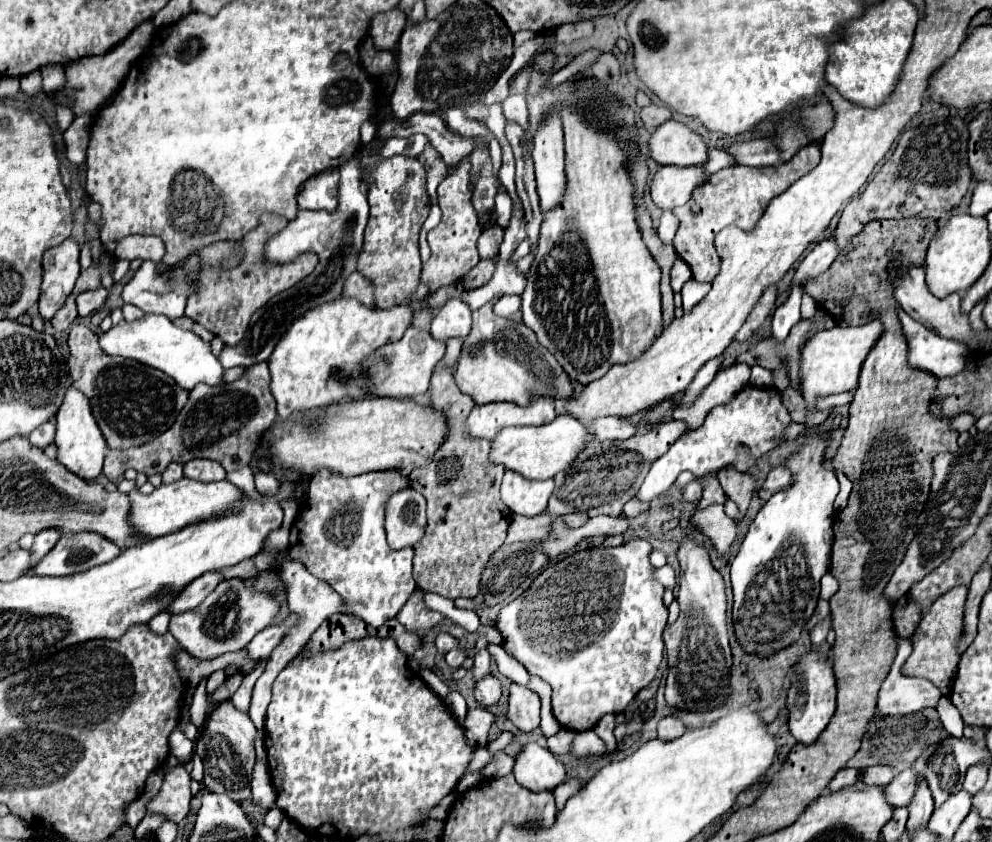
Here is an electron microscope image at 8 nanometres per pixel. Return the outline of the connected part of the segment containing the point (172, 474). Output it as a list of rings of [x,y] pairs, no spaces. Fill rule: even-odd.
[[[171,463],[167,467],[167,471],[163,473],[163,483],[173,483],[173,481],[179,481],[179,479],[183,479],[183,465]]]

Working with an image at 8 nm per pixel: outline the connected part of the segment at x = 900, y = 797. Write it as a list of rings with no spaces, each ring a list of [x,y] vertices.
[[[905,769],[899,775],[893,777],[893,781],[887,785],[887,801],[893,807],[907,807],[907,803],[913,799],[917,787],[917,775],[913,769]]]

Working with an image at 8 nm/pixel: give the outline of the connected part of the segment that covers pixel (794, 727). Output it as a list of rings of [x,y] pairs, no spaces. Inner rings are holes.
[[[809,651],[799,659],[799,669],[795,671],[787,705],[789,705],[789,729],[797,743],[811,745],[823,733],[827,723],[835,713],[835,675],[827,657],[821,657],[817,651]]]

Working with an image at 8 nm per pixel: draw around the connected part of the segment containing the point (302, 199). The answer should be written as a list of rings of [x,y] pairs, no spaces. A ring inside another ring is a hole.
[[[321,171],[319,175],[313,175],[303,183],[297,203],[299,209],[311,209],[311,211],[335,211],[337,207],[337,185],[339,185],[339,173],[333,171]]]

